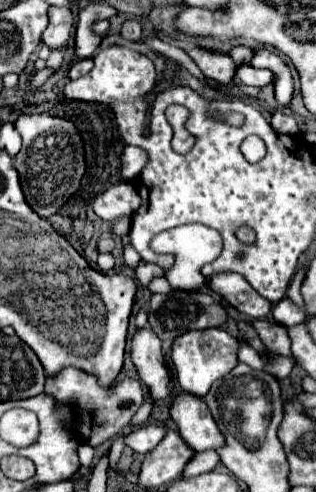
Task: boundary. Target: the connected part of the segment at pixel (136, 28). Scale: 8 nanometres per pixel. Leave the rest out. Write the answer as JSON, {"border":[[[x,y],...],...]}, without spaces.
{"border":[[[126,19],[126,21],[122,23],[122,35],[124,35],[126,39],[138,41],[140,35],[142,35],[142,27],[140,27],[140,23],[138,23],[136,19]]]}

